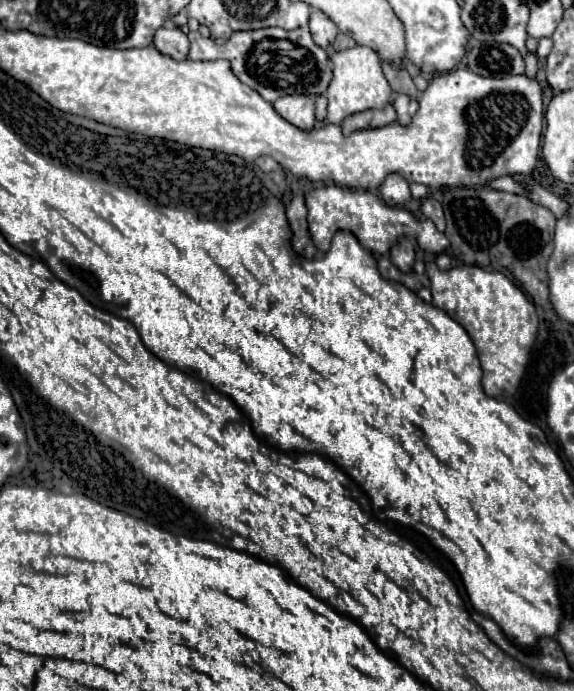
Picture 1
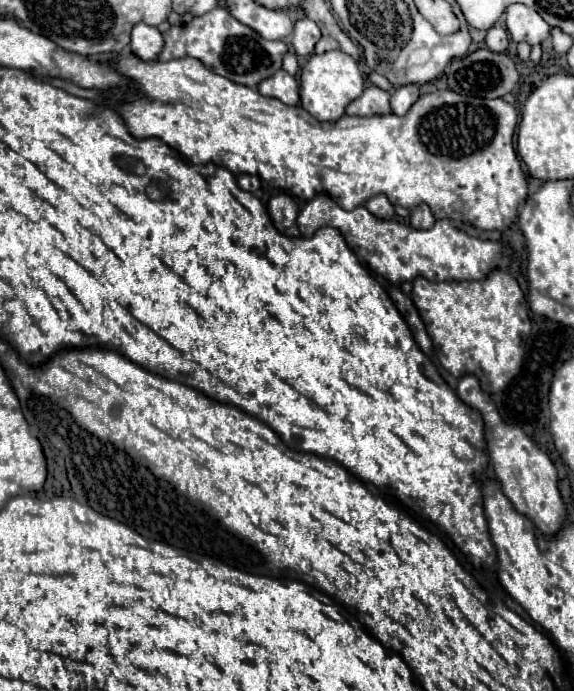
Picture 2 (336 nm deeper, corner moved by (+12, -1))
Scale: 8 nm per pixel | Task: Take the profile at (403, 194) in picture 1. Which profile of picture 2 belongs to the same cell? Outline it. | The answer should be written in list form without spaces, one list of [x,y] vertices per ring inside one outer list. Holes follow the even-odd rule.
[[[384,194],[372,196],[372,198],[366,202],[366,208],[368,208],[376,218],[382,218],[382,220],[394,218],[394,206],[390,204],[390,200],[388,200]]]

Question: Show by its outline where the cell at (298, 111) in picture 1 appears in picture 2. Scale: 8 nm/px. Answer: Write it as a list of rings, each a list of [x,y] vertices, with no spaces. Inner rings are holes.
[[[278,70],[272,78],[260,82],[258,92],[262,96],[276,98],[276,100],[280,100],[280,102],[284,102],[288,106],[298,106],[300,104],[300,88],[298,88],[298,82],[296,82],[294,76],[290,76],[284,70]]]

